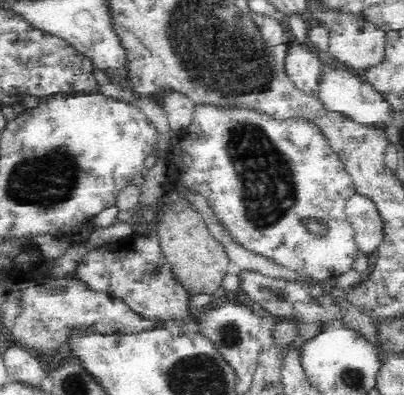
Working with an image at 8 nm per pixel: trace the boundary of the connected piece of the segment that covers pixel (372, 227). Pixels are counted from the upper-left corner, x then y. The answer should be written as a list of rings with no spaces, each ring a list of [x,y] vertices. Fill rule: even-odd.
[[[357,193],[347,200],[347,217],[355,229],[358,253],[371,254],[385,241],[385,221],[374,199]]]

